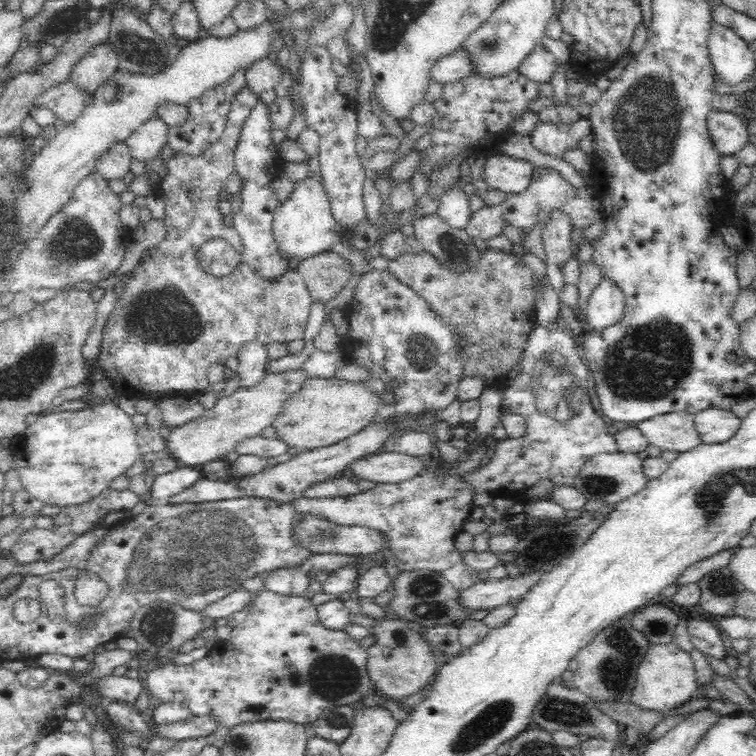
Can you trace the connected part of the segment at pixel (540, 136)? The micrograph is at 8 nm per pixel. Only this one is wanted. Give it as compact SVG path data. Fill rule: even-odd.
M580 117L577 123L564 126L561 122L538 122L531 132L531 143L542 154L561 156L568 149L578 147L580 140L591 133L591 124L587 117Z

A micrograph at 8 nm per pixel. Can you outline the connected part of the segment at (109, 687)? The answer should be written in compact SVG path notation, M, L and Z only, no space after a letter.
M108 675L98 682L98 692L107 702L120 702L127 706L135 706L142 691L146 690L141 680L126 675Z

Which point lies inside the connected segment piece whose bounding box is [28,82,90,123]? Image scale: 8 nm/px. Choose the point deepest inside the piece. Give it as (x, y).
(67, 101)

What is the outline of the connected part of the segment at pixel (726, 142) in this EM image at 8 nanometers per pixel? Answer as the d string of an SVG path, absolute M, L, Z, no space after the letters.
M713 108L705 119L712 147L720 158L738 152L749 141L746 120L740 111L727 112Z

